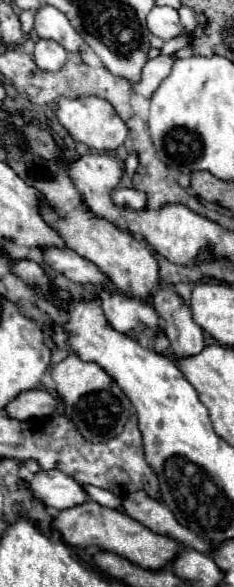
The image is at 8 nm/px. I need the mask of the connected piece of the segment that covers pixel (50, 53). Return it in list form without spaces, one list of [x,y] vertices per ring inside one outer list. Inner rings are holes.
[[[39,39],[35,45],[35,65],[43,71],[57,71],[67,61],[67,51],[49,39]]]

